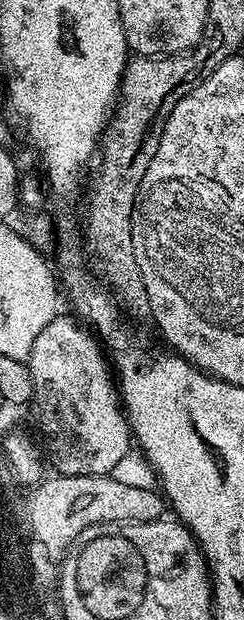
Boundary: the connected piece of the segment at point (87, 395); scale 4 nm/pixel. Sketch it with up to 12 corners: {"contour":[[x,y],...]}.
{"contour":[[69,316],[27,361],[58,473],[108,475],[131,433],[106,353]]}

